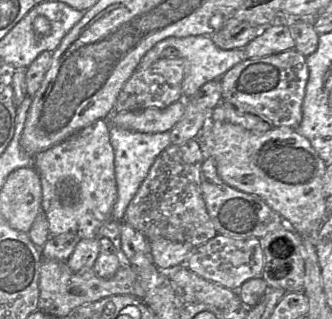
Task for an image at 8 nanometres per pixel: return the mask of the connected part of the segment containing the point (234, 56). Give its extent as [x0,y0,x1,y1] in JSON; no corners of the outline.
[138,36,247,99]

